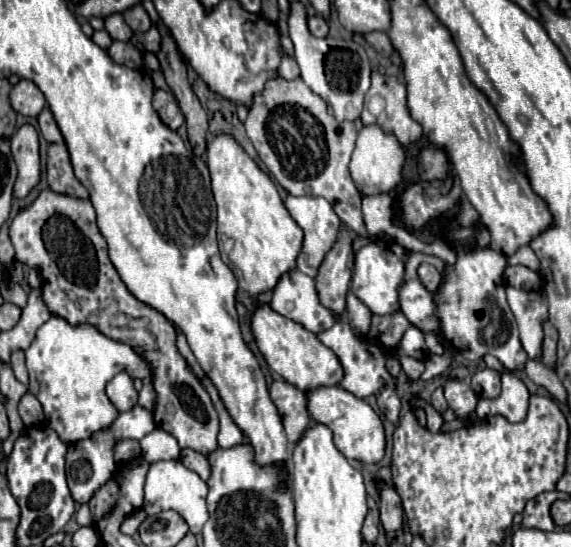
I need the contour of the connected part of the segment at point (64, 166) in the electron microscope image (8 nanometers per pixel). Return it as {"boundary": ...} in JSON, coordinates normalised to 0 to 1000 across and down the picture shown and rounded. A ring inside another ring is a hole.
{"boundary":[[[89,263],[82,278],[82,329],[93,351],[117,355],[131,362],[156,362],[156,351],[142,340],[142,333],[131,325],[121,278],[114,263]]]}

